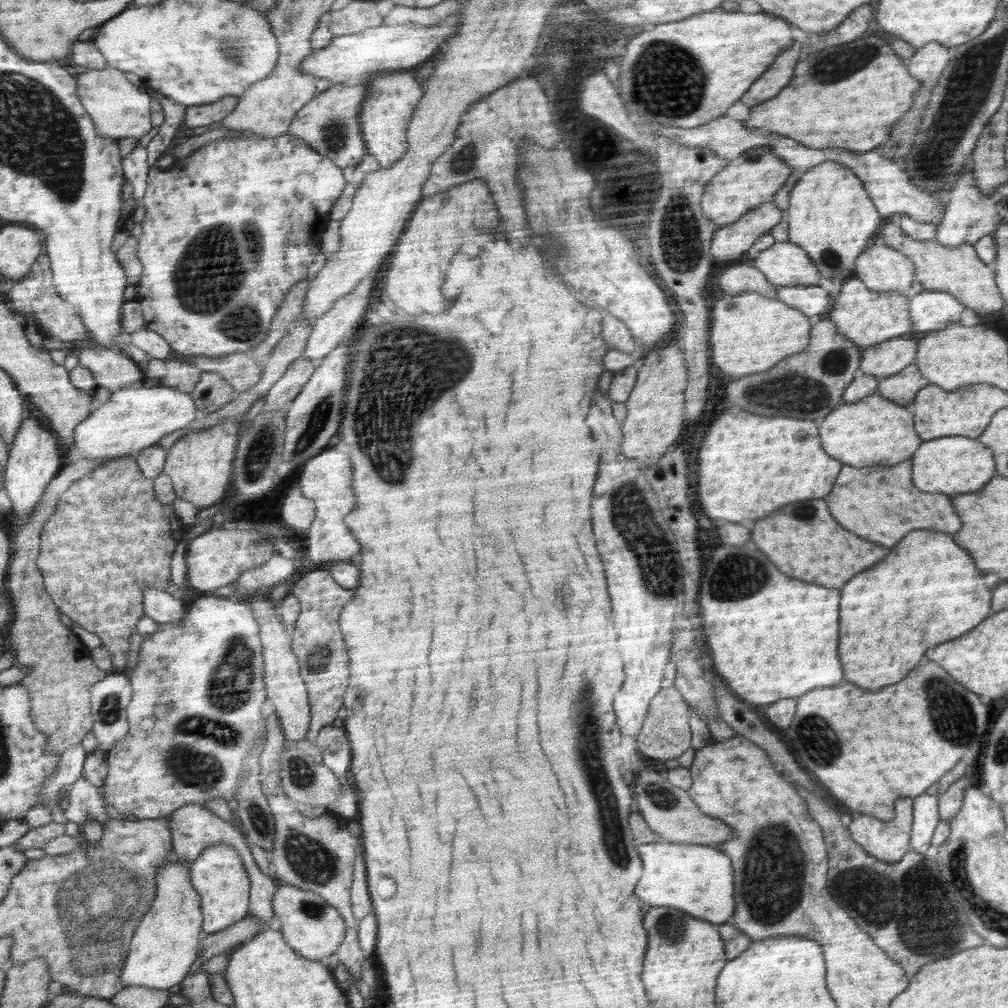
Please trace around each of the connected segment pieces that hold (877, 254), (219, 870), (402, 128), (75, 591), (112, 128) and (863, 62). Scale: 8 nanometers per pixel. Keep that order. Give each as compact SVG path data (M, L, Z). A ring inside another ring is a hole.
M877 236L856 265L856 274L870 290L880 294L908 295L908 289L917 278L915 263L908 255L888 246Z
M210 846L191 862L190 881L202 894L206 934L218 933L243 921L248 912L248 873L243 858L232 846Z
M399 71L377 74L366 82L367 98L363 102L362 113L364 138L368 152L378 161L381 168L395 165L408 150L407 128L415 116L415 108L422 100L422 90L414 80L414 72Z
M124 455L122 457L114 457L112 460L99 464L96 470L88 476L81 478L78 482L70 487L66 494L62 495L57 511L54 516L48 521L43 532L43 553L39 558L39 567L43 571L47 589L55 599L55 603L61 610L68 615L72 620L82 625L86 630L96 634L98 641L110 651L113 666L111 671L124 672L127 674L129 667L127 666L128 643L129 636L137 632L137 624L146 616L144 613L144 592L148 588L164 588L170 580L170 560L176 545L180 542L180 538L184 536L184 532L170 532L170 530L180 530L180 520L172 510L172 504L162 504L152 490L152 480L148 480L142 471L139 469L137 455Z
M106 65L103 69L89 69L77 75L79 95L84 100L84 107L95 119L98 133L109 135L116 141L122 138L140 139L152 130L150 121L150 95L141 92L136 85L128 81L124 71Z
M874 30L872 31L874 36L870 34L871 32L862 35L850 44L828 46L809 54L795 66L795 74L790 84L777 97L749 108L749 116L743 121L743 126L769 130L810 148L842 147L856 153L867 153L870 149L876 149L890 138L891 130L898 124L899 118L903 117L904 113L910 112L922 82L910 73L906 60L895 54L889 39Z

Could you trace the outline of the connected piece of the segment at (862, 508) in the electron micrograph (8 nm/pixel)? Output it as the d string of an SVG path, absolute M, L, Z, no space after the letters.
M908 459L908 462L888 468L882 466L858 468L844 465L842 468L844 474L842 472L839 474L840 482L836 482L836 490L832 490L832 494L828 494L824 502L832 506L832 514L836 514L836 518L840 518L840 522L844 522L848 530L856 530L860 538L872 538L872 542L880 542L882 546L896 546L898 540L912 530L936 530L946 534L958 532L962 522L954 514L948 496L928 492L922 494L912 486L910 480L912 464L914 463L911 459Z

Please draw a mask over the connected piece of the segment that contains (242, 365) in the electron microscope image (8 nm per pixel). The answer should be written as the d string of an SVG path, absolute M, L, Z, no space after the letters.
M232 353L224 357L196 357L188 356L186 362L198 367L201 372L213 371L218 373L232 386L235 394L247 391L260 380L262 367L245 353Z

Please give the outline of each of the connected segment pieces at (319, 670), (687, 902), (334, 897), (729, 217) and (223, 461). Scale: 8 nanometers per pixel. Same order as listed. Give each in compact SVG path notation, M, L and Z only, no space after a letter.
M318 569L303 574L296 583L291 584L289 594L296 596L301 606L292 625L292 650L299 661L310 697L312 718L306 738L314 742L320 730L336 720L346 694L350 660L344 646L346 640L340 632L339 616L344 605L352 600L354 590L340 586L328 570Z
M662 840L659 843L639 845L642 854L644 882L636 896L656 907L673 907L688 915L716 925L726 923L734 914L734 877L731 860L714 846L676 844Z
M271 710L269 717L265 720L265 724L265 743L259 756L259 772L262 793L266 796L273 818L275 818L271 862L276 867L276 873L272 875L272 878L278 885L289 884L290 886L298 886L302 890L309 890L319 894L322 898L327 899L332 907L335 907L339 911L339 914L346 920L347 934L344 937L343 944L339 946L339 949L335 953L338 956L338 960L340 960L350 973L351 980L353 979L357 982L360 979L360 970L362 970L362 960L364 958L362 958L362 947L358 946L359 938L356 938L356 930L359 930L359 926L358 919L354 917L350 890L352 882L354 882L354 862L357 857L358 848L360 848L358 847L358 842L362 844L362 840L354 840L354 831L351 830L350 826L347 826L347 822L350 819L344 816L338 815L337 813L327 814L330 811L326 810L326 813L320 817L313 816L310 819L300 813L298 804L292 798L288 798L286 792L283 790L282 780L278 778L281 769L279 758L281 752L288 747L278 715Z
M757 146L743 152L738 158L731 160L724 174L716 174L716 182L708 186L708 194L702 196L702 209L715 225L726 226L739 220L743 214L772 202L774 196L783 188L788 178L795 174L784 158L780 158L769 146Z
M226 419L208 430L184 435L184 439L167 451L163 473L170 477L176 498L192 502L199 510L222 499L230 482L230 474L233 474L232 460L235 460L234 452L237 452L238 432L240 422Z

